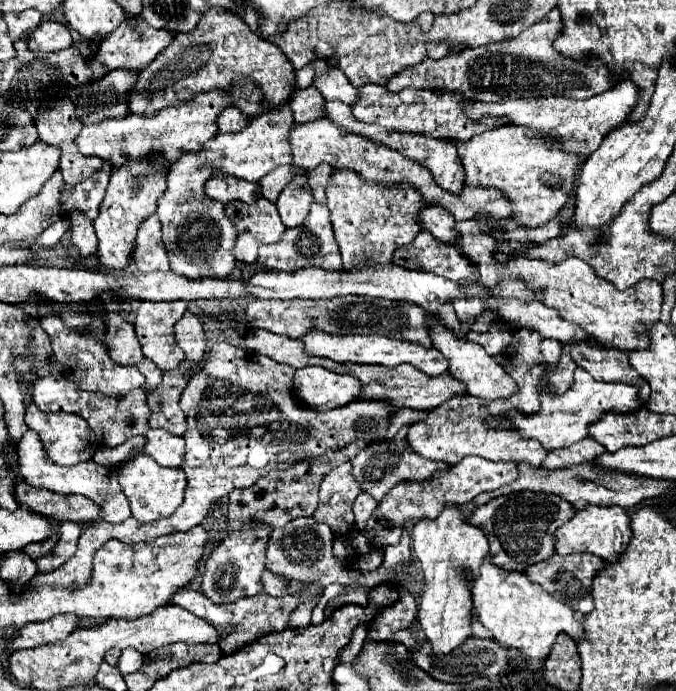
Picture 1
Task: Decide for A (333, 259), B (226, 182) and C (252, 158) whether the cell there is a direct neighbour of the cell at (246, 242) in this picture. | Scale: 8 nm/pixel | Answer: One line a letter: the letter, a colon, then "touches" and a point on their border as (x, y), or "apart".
A: touches (267, 244)
B: touches (243, 202)
C: touches (237, 234)

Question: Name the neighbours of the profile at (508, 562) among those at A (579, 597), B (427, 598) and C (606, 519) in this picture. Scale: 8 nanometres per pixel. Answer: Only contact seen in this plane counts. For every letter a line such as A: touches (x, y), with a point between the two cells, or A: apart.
A: touches (539, 561)
B: touches (482, 532)
C: touches (559, 528)

